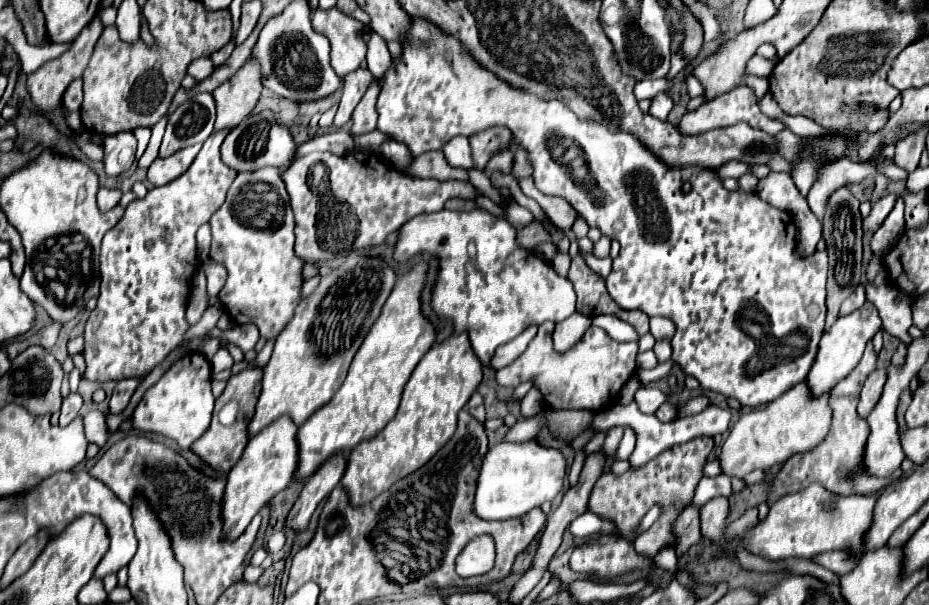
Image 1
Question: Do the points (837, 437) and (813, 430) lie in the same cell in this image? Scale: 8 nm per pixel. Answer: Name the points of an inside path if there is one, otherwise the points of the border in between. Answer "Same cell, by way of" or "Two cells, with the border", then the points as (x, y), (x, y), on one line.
Two cells, with the border (781, 466), (786, 460), (789, 460), (796, 454), (811, 452), (818, 444), (825, 440), (831, 428), (833, 418), (833, 410), (829, 405), (831, 391)

